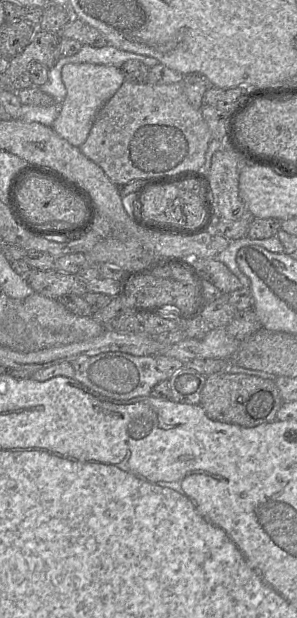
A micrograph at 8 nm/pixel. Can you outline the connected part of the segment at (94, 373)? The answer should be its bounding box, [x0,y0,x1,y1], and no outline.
[71,352,165,399]

